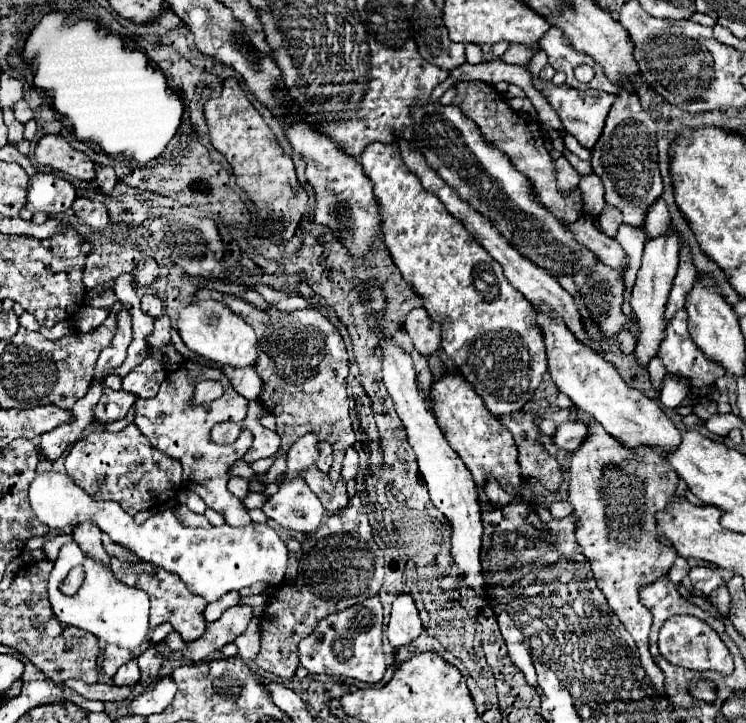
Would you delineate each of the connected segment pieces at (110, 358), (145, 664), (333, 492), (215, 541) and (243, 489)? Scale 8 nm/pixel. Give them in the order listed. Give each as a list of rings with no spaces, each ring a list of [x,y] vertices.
[[[122,308],[118,314],[118,332],[108,350],[100,352],[94,368],[94,384],[102,384],[104,378],[110,374],[110,370],[120,368],[126,360],[126,350],[132,342],[132,328],[130,328],[130,314]]]
[[[154,646],[148,648],[140,658],[138,658],[138,666],[142,670],[142,678],[140,678],[140,684],[142,686],[152,686],[158,678],[158,672],[160,672],[160,664],[162,660],[158,660],[156,652],[154,652]]]
[[[310,466],[306,470],[302,470],[300,474],[304,478],[304,482],[312,488],[312,492],[320,498],[322,506],[330,512],[336,514],[342,508],[346,508],[348,504],[348,494],[346,494],[346,482],[340,478],[338,482],[332,482],[328,478],[328,474],[320,472],[318,468]]]
[[[44,472],[38,474],[30,486],[30,504],[38,520],[50,528],[76,526],[80,522],[96,522],[102,532],[110,534],[112,542],[130,548],[140,560],[158,564],[176,572],[192,594],[202,596],[208,602],[220,600],[232,590],[240,590],[254,582],[268,582],[276,586],[286,576],[288,550],[280,536],[266,524],[248,524],[244,528],[232,528],[228,524],[220,528],[188,528],[172,510],[150,516],[144,524],[136,524],[134,516],[124,512],[114,502],[96,502],[82,492],[68,474]]]
[[[232,476],[230,482],[228,482],[228,490],[230,490],[236,498],[244,500],[246,494],[248,494],[248,480],[244,480],[244,478],[240,478],[240,476]]]

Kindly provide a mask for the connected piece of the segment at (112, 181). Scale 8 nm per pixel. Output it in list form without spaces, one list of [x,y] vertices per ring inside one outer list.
[[[100,166],[100,168],[96,168],[96,182],[98,182],[98,188],[104,194],[110,194],[114,190],[114,186],[116,186],[118,180],[116,180],[116,174],[114,174],[112,168]]]

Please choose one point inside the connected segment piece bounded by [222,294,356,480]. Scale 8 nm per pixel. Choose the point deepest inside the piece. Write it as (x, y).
(302, 359)

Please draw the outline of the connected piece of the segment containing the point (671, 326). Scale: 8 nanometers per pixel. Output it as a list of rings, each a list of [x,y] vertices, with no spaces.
[[[686,308],[678,310],[672,316],[672,320],[668,322],[666,340],[664,340],[664,344],[662,344],[660,352],[658,352],[658,358],[664,362],[668,374],[676,374],[676,376],[682,376],[682,378],[690,380],[690,396],[692,396],[692,400],[706,398],[708,392],[712,390],[712,386],[716,384],[716,380],[720,376],[724,376],[724,370],[718,364],[706,360],[706,356],[702,356],[702,352],[698,350],[698,346],[692,344],[690,334],[688,334],[688,312],[686,312]]]

